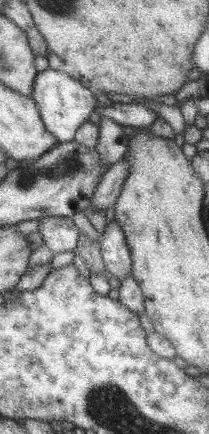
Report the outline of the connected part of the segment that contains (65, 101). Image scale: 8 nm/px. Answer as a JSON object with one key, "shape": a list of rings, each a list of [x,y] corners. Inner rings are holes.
{"shape":[[[48,67],[37,72],[30,96],[35,102],[45,130],[55,136],[57,143],[63,143],[74,139],[79,124],[85,122],[91,111],[95,110],[97,99],[93,96],[93,92],[97,92],[97,89],[85,88],[65,72]]]}

